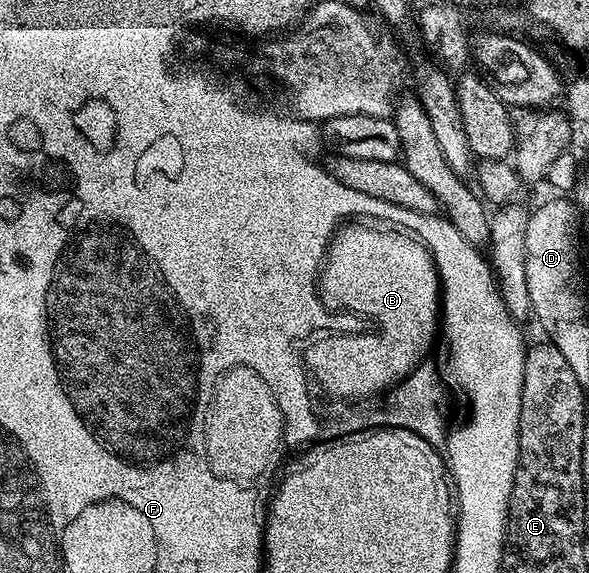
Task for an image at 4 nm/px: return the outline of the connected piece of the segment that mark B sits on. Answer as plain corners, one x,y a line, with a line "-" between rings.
350,222
338,229
340,240
342,240
342,256
340,260
326,261
326,280
318,283
318,294
326,299
326,304
330,304
330,308
346,308
357,312
358,319
361,324
361,334
357,336
348,336
341,340
334,348
323,348
319,346
316,350
310,352
307,364
310,367
309,375
327,392
330,396
335,396
338,400
366,400
369,396
378,396
389,393
390,388
400,382
405,376
410,376
419,368
422,359
430,350
430,343
435,343
436,335
434,332
434,276
438,273
434,260
430,257
430,252
426,249
417,238
407,234
402,230
390,230
394,232
385,232
382,228
368,228
364,222

